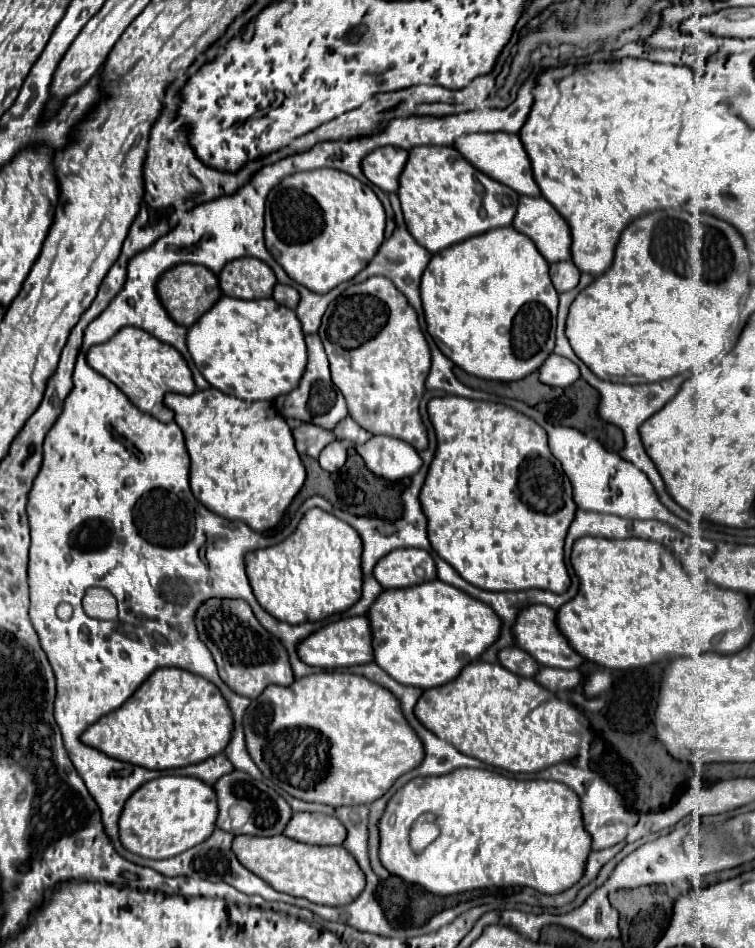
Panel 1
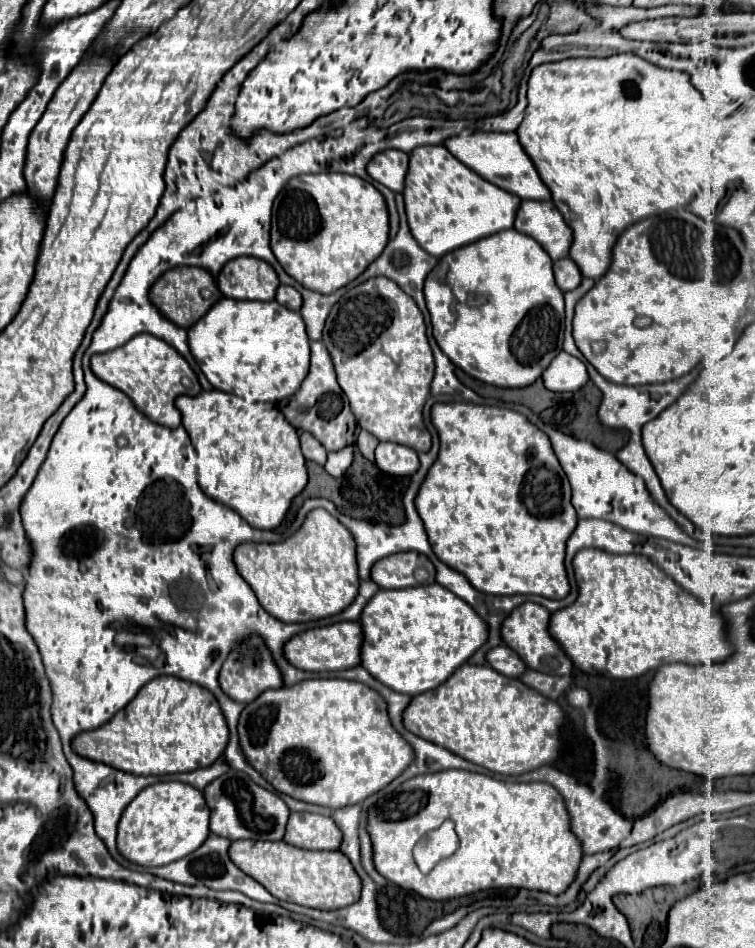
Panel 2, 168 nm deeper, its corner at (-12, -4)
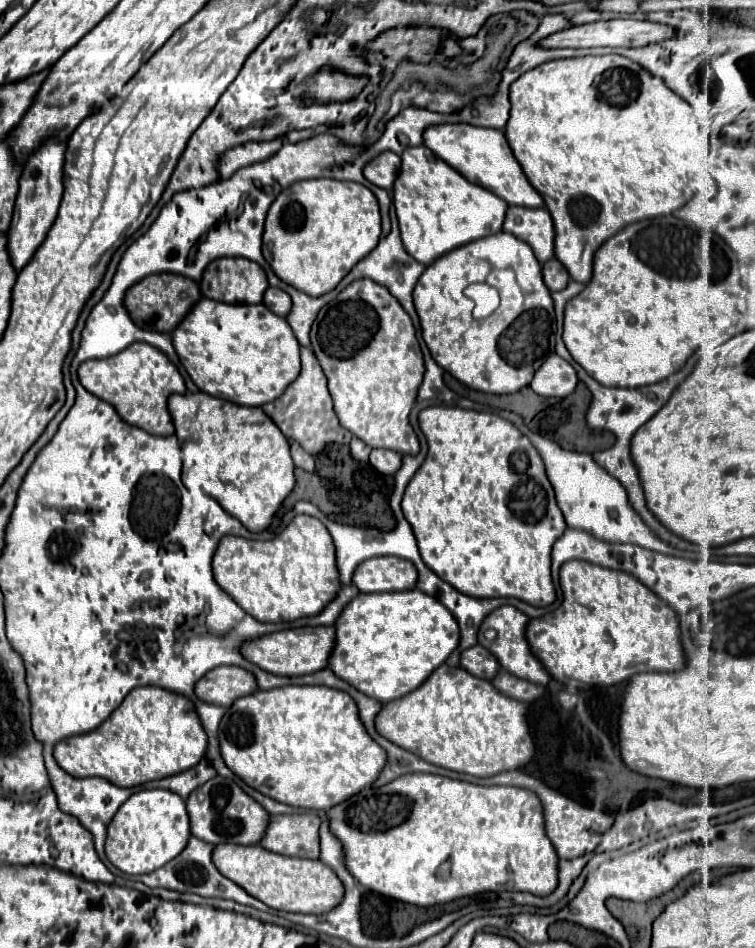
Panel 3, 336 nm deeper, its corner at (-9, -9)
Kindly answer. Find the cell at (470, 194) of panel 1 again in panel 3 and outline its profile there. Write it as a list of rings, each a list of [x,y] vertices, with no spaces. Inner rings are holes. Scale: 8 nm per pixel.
[[[425,145],[407,147],[401,159],[403,167],[393,187],[393,203],[405,251],[419,263],[429,265],[455,247],[501,231],[509,205],[495,193],[469,183]]]

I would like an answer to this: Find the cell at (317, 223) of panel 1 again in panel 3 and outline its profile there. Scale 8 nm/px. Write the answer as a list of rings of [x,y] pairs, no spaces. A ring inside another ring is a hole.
[[[309,179],[283,189],[271,203],[265,219],[263,257],[287,285],[319,297],[333,291],[377,247],[379,239],[379,203],[365,185],[337,179]]]

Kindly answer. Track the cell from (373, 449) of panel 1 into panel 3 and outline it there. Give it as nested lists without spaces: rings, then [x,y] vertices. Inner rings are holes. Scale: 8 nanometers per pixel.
[[[373,449],[369,461],[377,471],[397,473],[399,467],[403,465],[403,455],[397,451],[389,451],[389,449]]]

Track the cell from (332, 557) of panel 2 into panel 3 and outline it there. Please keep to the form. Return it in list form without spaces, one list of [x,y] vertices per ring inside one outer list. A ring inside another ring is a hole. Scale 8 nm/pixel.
[[[297,515],[289,527],[271,541],[249,541],[243,537],[223,537],[215,557],[213,557],[213,575],[223,589],[233,595],[233,599],[255,619],[279,623],[279,621],[295,621],[301,617],[319,615],[339,593],[341,579],[337,569],[337,555],[333,539],[327,527],[311,517],[311,515]]]

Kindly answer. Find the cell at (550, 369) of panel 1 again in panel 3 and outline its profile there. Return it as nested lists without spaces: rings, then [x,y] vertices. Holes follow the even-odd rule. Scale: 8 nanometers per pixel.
[[[551,353],[543,367],[535,373],[531,389],[541,397],[567,397],[575,391],[577,381],[575,369],[565,359]]]

